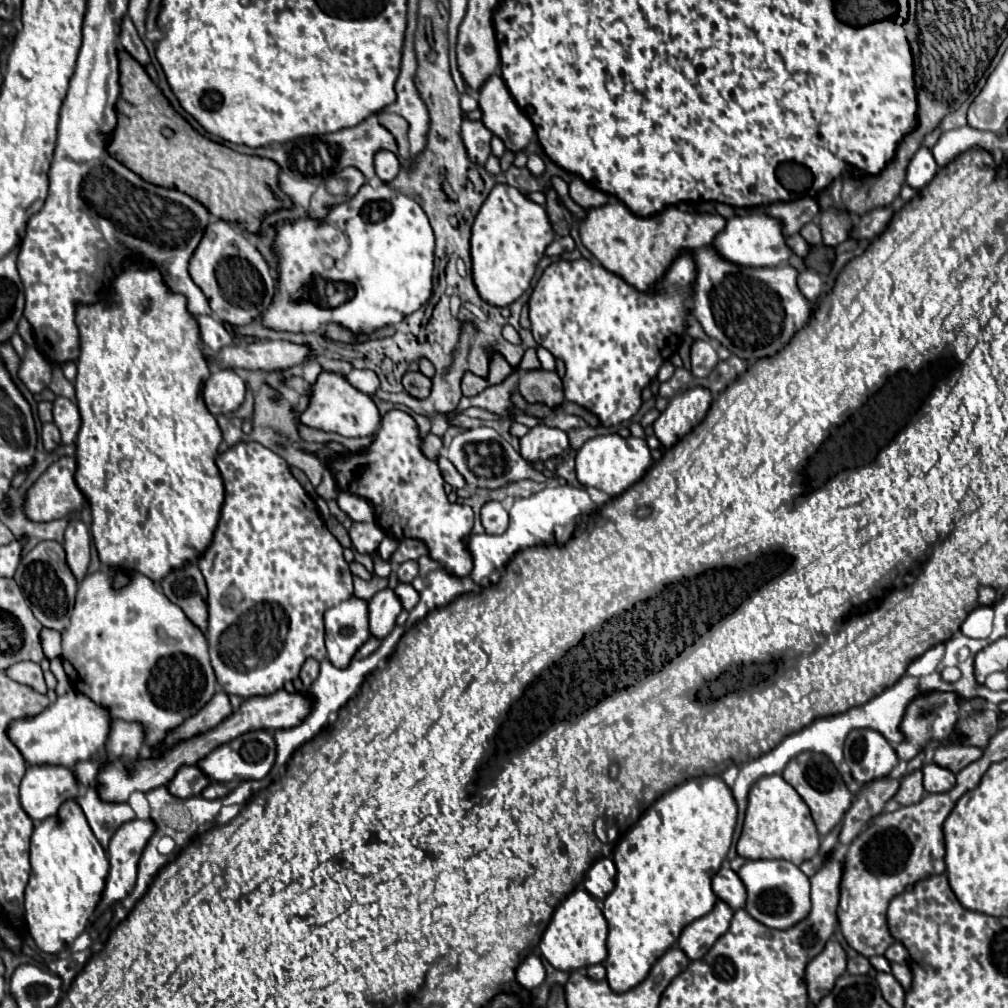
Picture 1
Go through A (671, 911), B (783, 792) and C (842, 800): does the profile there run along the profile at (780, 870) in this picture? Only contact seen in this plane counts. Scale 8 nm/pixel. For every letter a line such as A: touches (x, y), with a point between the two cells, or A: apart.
A: apart
B: touches (775, 858)
C: apart

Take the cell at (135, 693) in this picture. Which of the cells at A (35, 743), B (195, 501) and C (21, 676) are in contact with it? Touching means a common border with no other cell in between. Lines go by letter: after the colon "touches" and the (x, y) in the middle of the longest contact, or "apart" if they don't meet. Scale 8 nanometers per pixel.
A: touches (93, 702)
B: touches (144, 575)
C: apart

